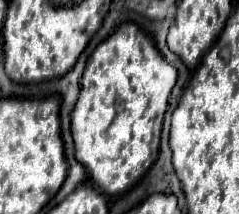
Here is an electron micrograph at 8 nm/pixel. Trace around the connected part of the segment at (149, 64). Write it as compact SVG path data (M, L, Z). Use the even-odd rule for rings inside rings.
M121 23L97 49L91 53L81 79L81 95L73 109L73 139L77 161L85 163L91 181L107 195L127 191L157 159L161 125L167 111L167 101L177 79L177 69L169 65L155 43L135 25Z

